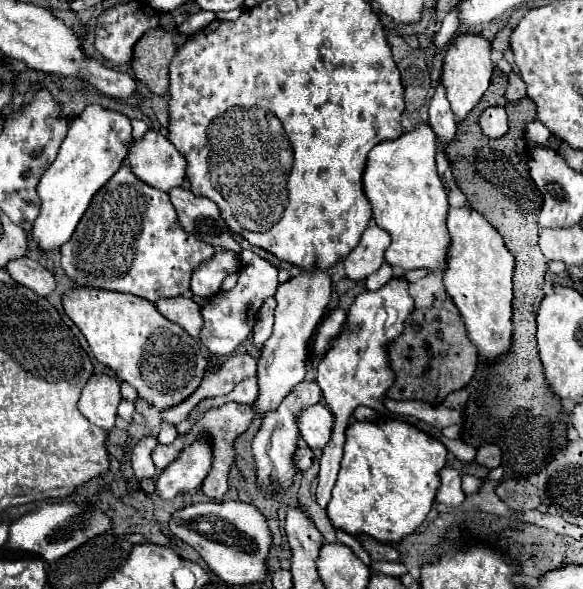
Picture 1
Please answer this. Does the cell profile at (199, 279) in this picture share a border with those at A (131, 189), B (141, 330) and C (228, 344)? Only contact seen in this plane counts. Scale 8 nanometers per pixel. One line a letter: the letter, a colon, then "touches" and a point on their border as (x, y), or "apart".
A: touches (196, 269)
B: apart
C: touches (238, 262)

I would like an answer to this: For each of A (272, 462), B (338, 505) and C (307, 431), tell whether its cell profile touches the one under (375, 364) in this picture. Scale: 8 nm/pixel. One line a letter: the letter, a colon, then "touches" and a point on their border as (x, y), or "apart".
A: touches (319, 387)
B: touches (340, 464)
C: touches (332, 425)

